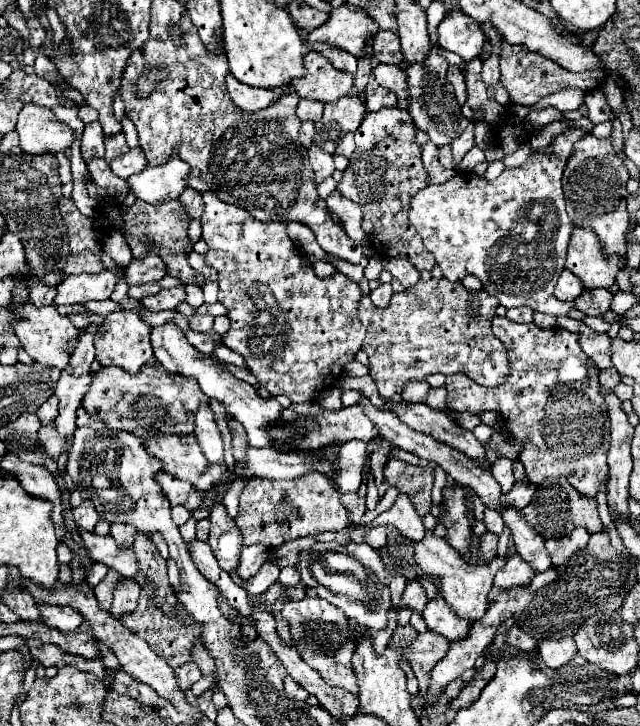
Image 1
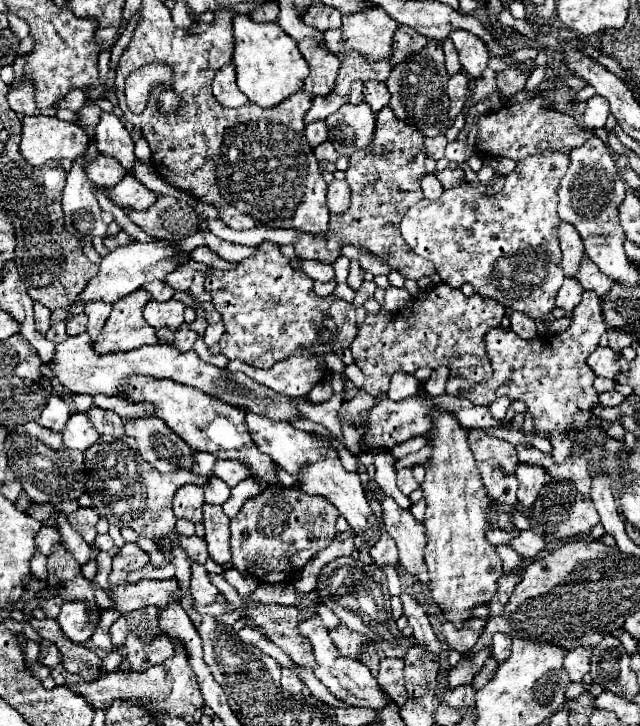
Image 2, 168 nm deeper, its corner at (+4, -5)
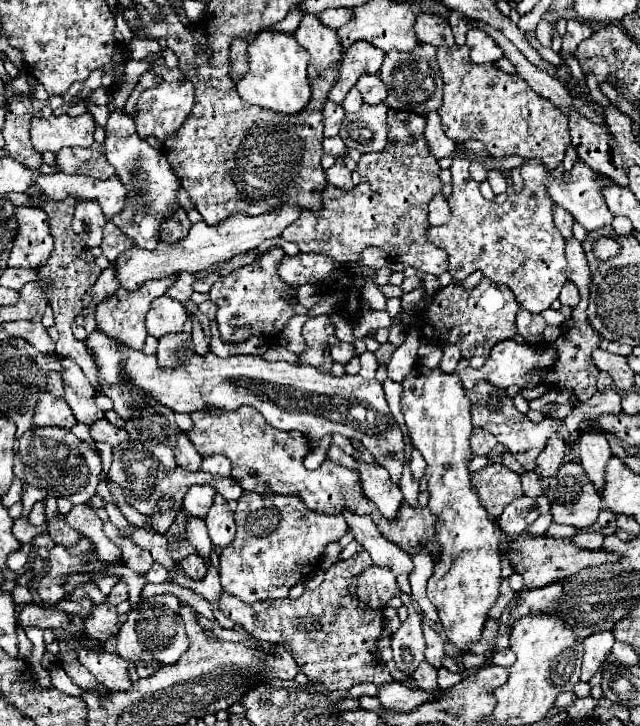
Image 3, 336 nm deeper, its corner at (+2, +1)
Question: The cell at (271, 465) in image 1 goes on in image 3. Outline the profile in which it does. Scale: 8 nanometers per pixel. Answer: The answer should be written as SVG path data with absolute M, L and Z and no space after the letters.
M208 456L202 462L202 470L210 474L220 474L220 476L230 476L232 466L226 456Z

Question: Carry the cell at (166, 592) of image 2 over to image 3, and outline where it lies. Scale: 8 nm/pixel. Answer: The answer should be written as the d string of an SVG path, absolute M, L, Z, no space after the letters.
M358 552L350 560L336 562L328 568L324 582L314 590L306 590L298 600L280 598L274 602L250 604L222 590L218 610L230 620L242 624L242 628L256 640L284 646L310 680L326 682L326 688L334 692L336 698L344 698L344 692L350 686L372 682L372 672L378 662L376 642L382 632L382 614L362 608L358 598L348 592L352 578L368 566L372 564L366 552Z

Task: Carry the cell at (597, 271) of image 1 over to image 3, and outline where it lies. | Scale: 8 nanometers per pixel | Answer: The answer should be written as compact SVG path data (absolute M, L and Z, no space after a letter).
M554 206L554 224L560 230L562 238L570 238L572 236L572 226L574 226L574 218L570 218L570 214L566 210L562 210L560 206Z

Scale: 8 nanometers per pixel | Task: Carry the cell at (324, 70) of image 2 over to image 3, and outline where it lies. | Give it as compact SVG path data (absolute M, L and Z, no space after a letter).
M314 14L304 16L298 30L294 32L294 38L304 50L310 52L308 62L310 78L316 78L324 70L338 68L338 62L342 58L342 46L338 42L338 34L322 26L322 22Z

